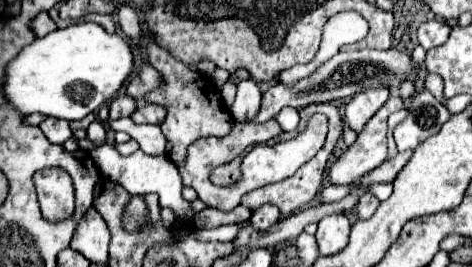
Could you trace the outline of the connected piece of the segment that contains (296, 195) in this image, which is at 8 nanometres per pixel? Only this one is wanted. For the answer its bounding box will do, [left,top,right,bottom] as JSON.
[241,103,343,217]

